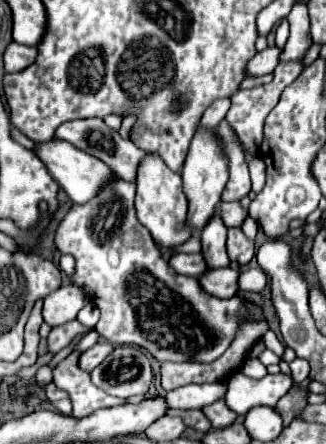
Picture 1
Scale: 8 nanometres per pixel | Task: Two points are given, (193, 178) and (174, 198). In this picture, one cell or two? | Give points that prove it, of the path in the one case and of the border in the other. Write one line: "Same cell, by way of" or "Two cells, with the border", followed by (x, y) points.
Two cells, with the border (181, 172), (183, 179), (183, 190), (186, 194), (186, 197), (188, 198), (189, 203), (188, 214), (183, 224), (183, 228), (188, 229), (192, 235)

